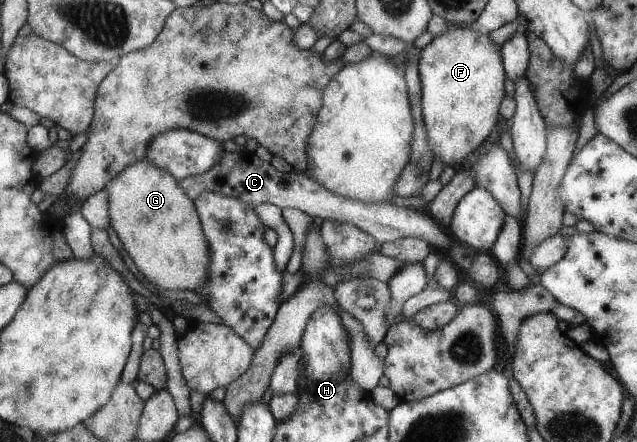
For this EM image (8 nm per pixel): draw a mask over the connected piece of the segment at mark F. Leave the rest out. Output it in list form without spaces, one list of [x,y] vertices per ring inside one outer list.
[[[452,25],[419,53],[420,105],[431,157],[454,170],[461,161],[487,140],[498,124],[499,105],[504,97],[505,71],[499,50],[487,34]]]

